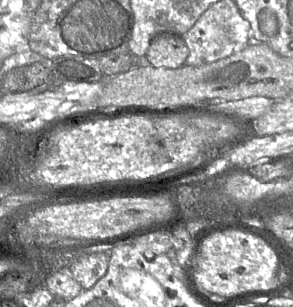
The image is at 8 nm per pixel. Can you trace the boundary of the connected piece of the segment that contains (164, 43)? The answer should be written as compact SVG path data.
M164 32L152 40L144 58L153 67L176 69L186 63L188 55L182 36Z

